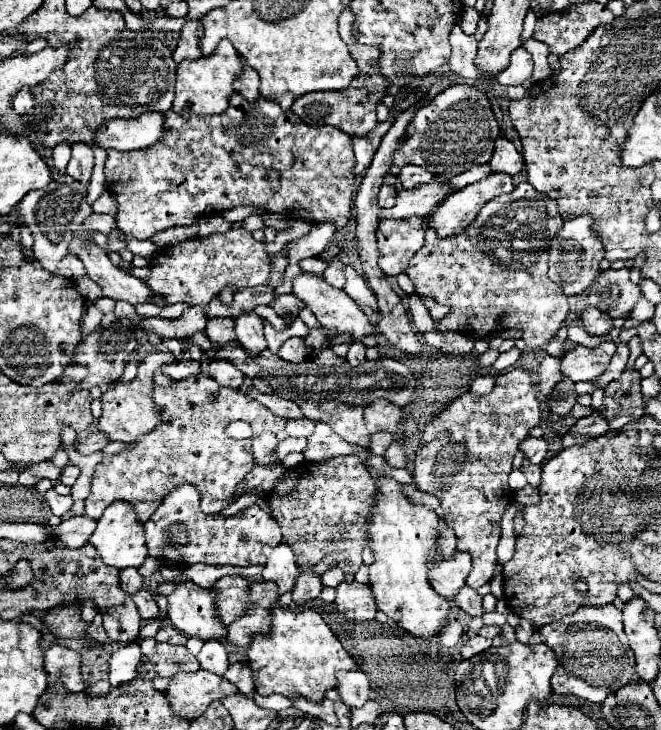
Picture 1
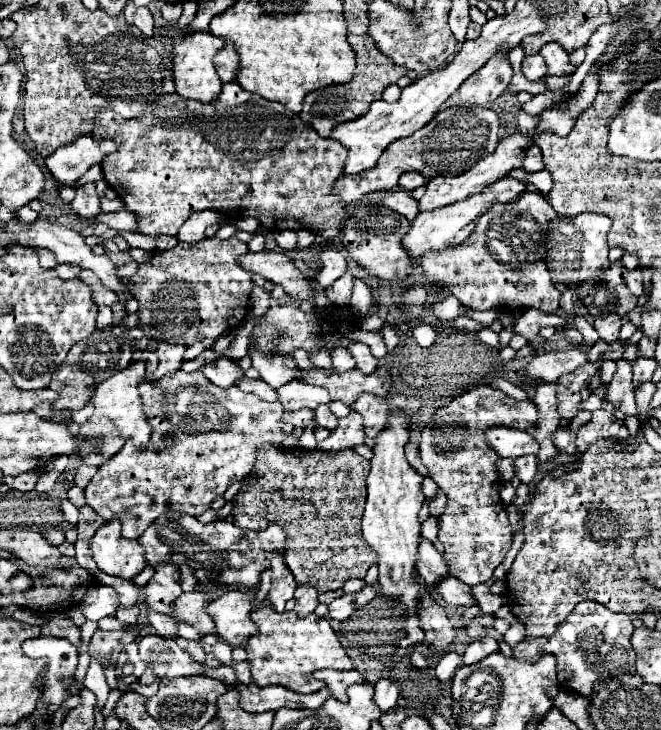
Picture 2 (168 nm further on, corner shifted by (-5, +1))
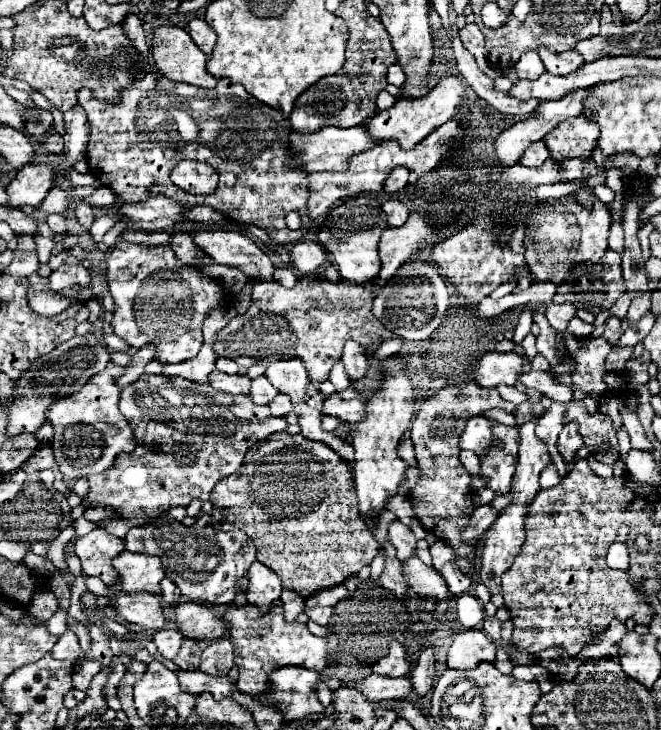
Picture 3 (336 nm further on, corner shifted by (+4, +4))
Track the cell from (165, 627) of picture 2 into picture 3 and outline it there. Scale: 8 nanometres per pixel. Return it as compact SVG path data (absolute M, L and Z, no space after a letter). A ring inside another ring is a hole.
M164 629L164 631L156 631L152 635L152 639L154 639L154 643L156 643L156 647L164 659L174 659L180 645L182 645L184 635L176 629Z

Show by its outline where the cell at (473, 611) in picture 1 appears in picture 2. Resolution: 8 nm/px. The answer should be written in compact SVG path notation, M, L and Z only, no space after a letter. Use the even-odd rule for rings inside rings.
M449 576L443 578L443 582L439 582L439 586L435 588L435 592L451 606L471 606L475 602L471 588L467 588L463 582L459 582L457 578Z

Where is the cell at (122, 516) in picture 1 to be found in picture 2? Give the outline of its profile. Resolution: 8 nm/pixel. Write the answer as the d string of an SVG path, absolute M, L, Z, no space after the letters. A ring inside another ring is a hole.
M117 520L101 526L91 538L89 548L99 570L111 576L131 580L147 566L141 544L137 540L123 538L121 524Z

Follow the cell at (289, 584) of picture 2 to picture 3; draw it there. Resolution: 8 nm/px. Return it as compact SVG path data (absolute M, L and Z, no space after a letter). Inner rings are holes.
M254 561L248 569L248 579L250 579L250 585L246 589L248 603L256 605L262 613L270 611L270 607L282 593L280 577L260 561Z

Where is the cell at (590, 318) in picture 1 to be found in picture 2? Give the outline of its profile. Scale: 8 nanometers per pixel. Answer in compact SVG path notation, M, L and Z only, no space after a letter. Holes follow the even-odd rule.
M609 314L609 316L597 318L597 320L593 322L599 338L601 338L603 342L609 342L609 344L619 340L619 328L621 328L621 324L623 324L623 322L621 322L621 316L617 316L617 314Z

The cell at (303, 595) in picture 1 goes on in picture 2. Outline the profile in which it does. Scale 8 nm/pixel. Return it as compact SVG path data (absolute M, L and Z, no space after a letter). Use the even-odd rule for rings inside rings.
M299 586L295 590L295 612L299 618L307 618L317 608L317 590L313 586Z

